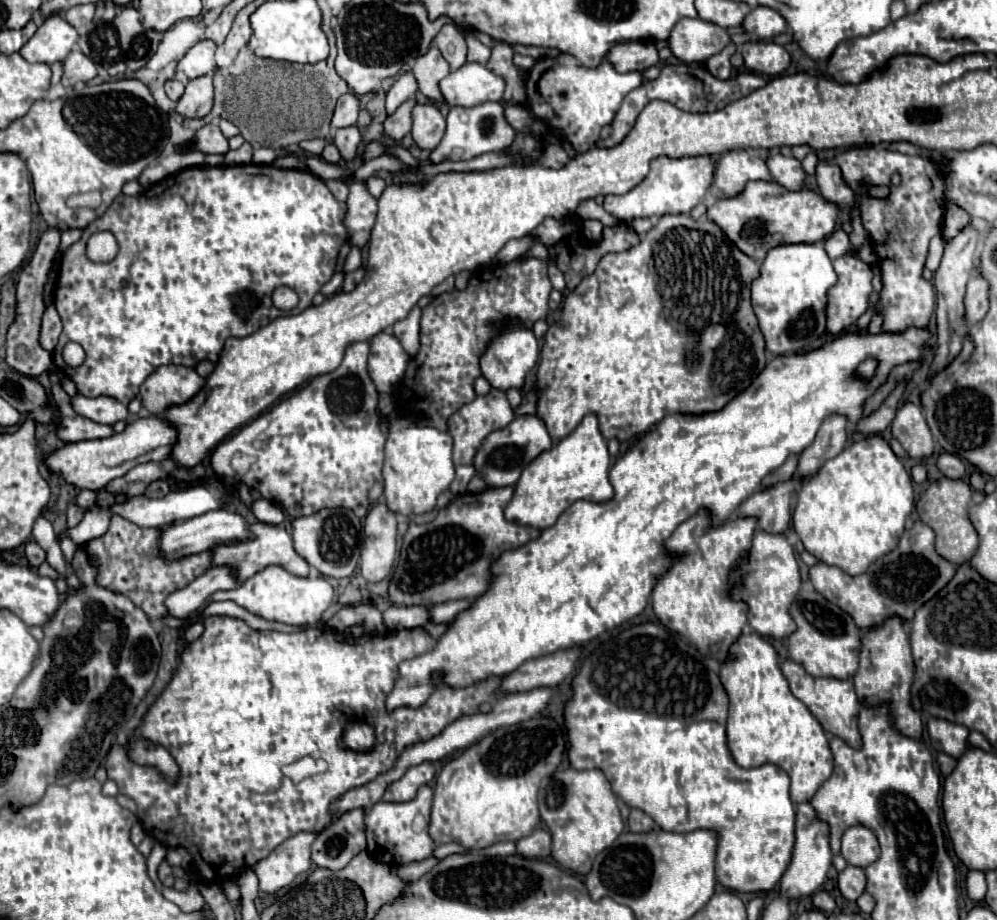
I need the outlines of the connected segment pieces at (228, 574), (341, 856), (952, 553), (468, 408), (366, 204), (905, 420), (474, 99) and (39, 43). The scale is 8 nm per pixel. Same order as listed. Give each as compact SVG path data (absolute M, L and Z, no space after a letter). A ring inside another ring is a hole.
M213 566L199 578L195 578L187 588L173 592L165 606L169 614L175 618L193 616L199 608L203 608L211 594L217 590L233 590L239 586L239 578L233 574L231 566Z
M365 808L349 810L317 834L311 862L329 870L341 870L365 848Z
M939 478L935 482L929 484L929 488L925 490L925 494L919 498L917 502L917 512L919 512L919 518L929 524L935 534L937 534L937 540L935 540L935 548L937 552L953 562L953 564L963 564L967 560L971 560L971 556L975 554L977 546L979 546L979 538L977 538L977 530L973 528L971 520L969 520L969 514L967 514L967 508L969 508L969 502L971 502L971 486L963 480L951 480L951 478Z
M493 388L487 396L477 396L473 402L461 406L451 418L449 418L449 434L455 442L453 446L453 460L455 464L473 464L473 454L477 454L477 446L493 432L505 428L515 418L513 408L509 406L509 400L503 390Z
M365 180L353 182L349 186L347 206L349 210L347 210L345 226L349 230L349 242L353 246L363 248L369 242L369 234L377 218L377 198L371 196Z
M907 402L897 412L893 424L891 424L893 438L899 440L899 444L905 448L905 452L915 458L923 460L933 454L933 438L931 430L925 422L925 416L919 406Z
M467 62L441 80L441 92L449 106L477 106L503 98L505 80L479 62Z
M51 14L37 28L33 38L29 38L29 42L23 44L19 52L27 62L53 64L65 60L75 42L77 42L77 30L69 26L69 22L63 16Z

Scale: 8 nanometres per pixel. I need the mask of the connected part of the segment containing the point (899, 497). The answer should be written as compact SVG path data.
M871 436L853 442L841 454L803 482L793 512L793 528L803 546L819 562L839 566L847 574L861 574L871 562L895 550L905 520L915 506L913 478L893 454L889 442Z

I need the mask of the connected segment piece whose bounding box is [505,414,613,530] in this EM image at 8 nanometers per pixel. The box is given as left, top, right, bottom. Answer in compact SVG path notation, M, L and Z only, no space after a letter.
M587 414L581 424L553 448L539 454L521 474L515 484L515 494L505 508L505 518L523 526L533 526L545 530L553 526L563 510L567 510L577 500L607 502L613 498L613 486L609 482L611 456L607 450L607 440L599 432L599 422L595 414Z

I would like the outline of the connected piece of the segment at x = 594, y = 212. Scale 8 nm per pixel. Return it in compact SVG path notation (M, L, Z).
M593 198L581 202L581 206L577 206L577 214L587 220L587 218L595 218L599 222L603 222L603 226L615 226L619 220L613 218L609 212L605 212L601 206L597 206L597 202Z

